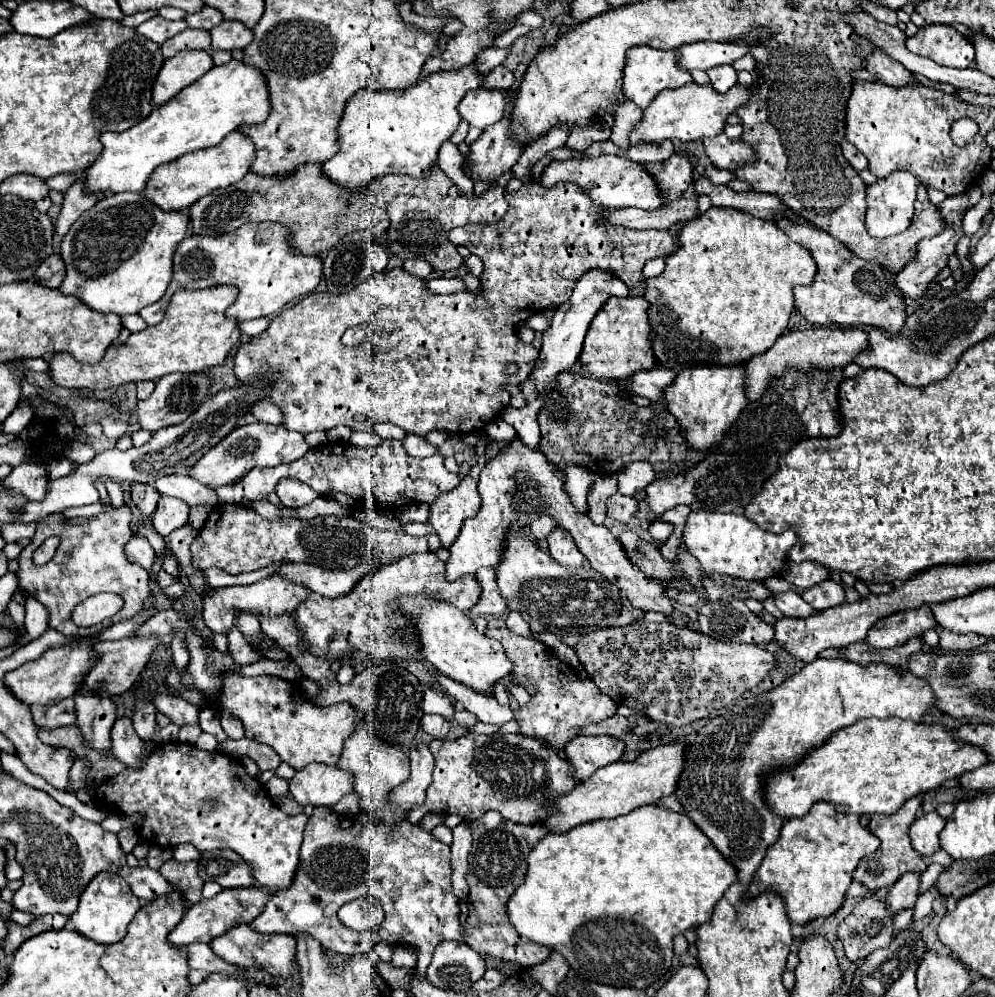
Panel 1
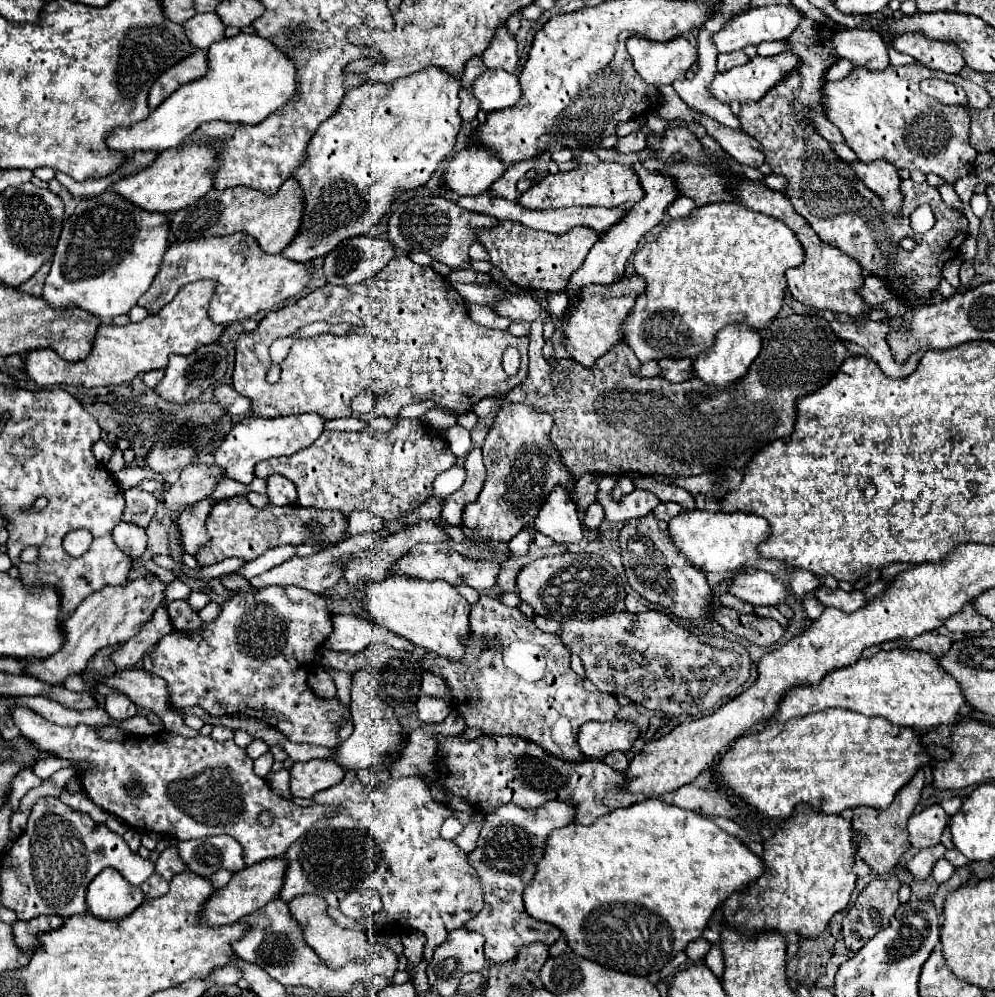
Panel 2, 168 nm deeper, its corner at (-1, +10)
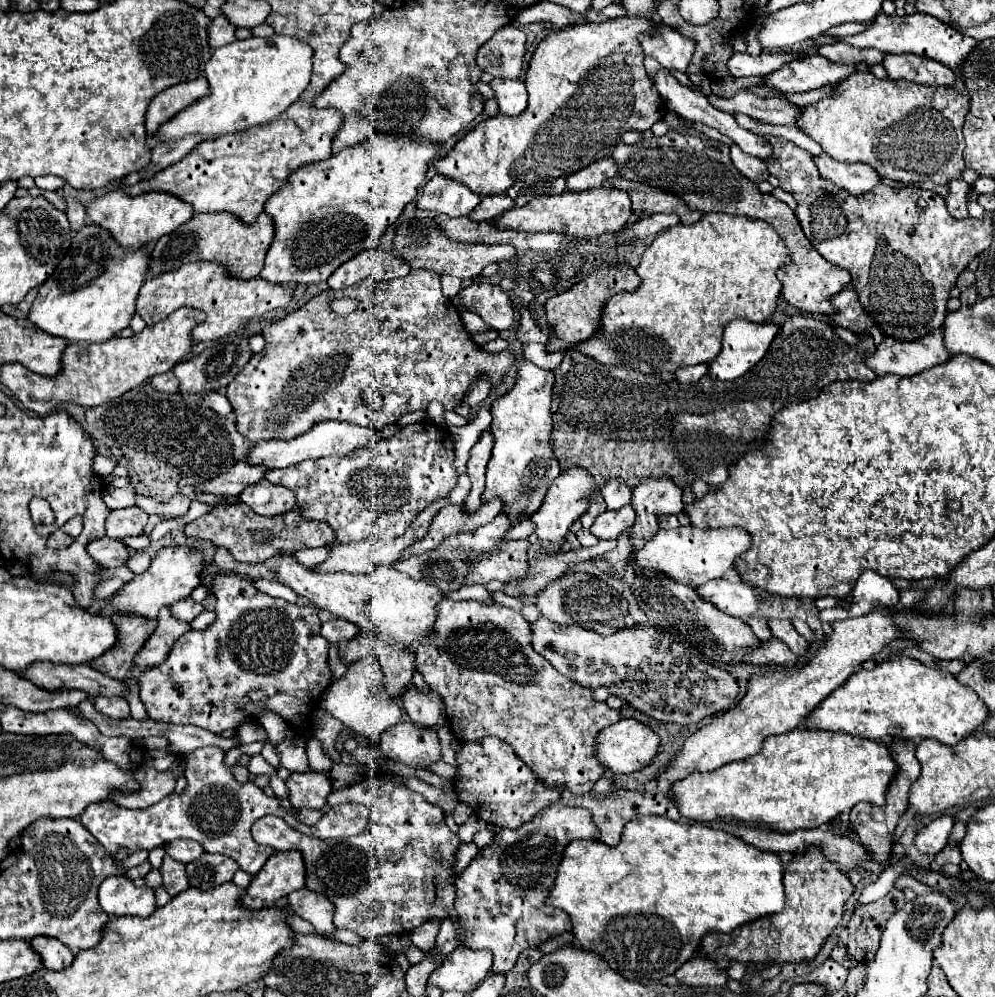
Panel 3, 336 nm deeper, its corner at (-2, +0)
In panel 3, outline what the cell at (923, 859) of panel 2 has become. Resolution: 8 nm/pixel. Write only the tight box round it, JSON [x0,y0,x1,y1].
[935,843,961,865]

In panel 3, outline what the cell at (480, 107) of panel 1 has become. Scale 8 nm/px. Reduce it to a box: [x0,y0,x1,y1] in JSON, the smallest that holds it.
[491,79,527,115]

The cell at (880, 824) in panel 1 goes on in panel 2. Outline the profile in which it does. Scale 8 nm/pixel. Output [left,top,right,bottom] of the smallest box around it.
[854,769,924,875]

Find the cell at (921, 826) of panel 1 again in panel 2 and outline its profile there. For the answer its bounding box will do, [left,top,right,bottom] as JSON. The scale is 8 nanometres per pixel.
[908,805,948,849]

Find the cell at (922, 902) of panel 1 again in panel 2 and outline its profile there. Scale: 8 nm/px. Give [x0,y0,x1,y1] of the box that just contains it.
[932,859,954,885]

